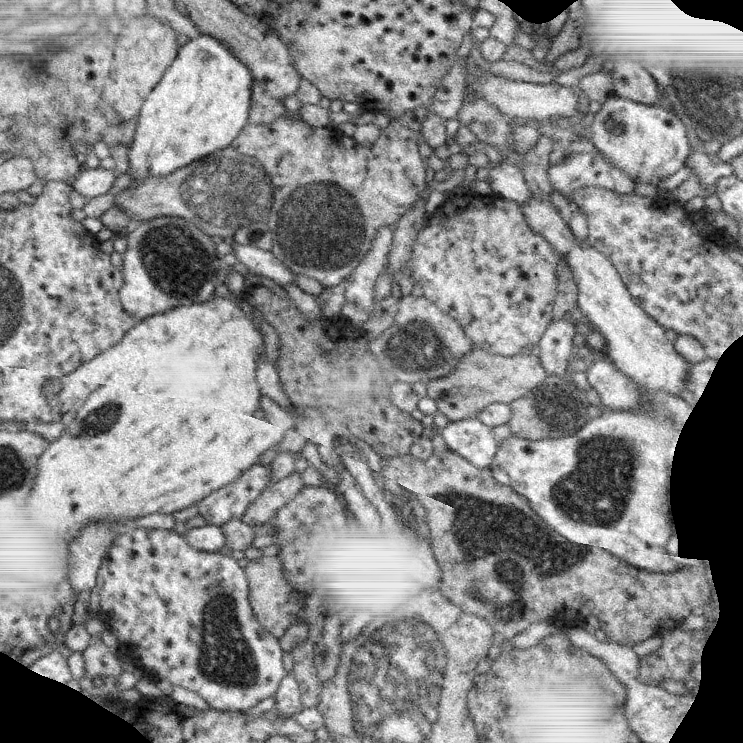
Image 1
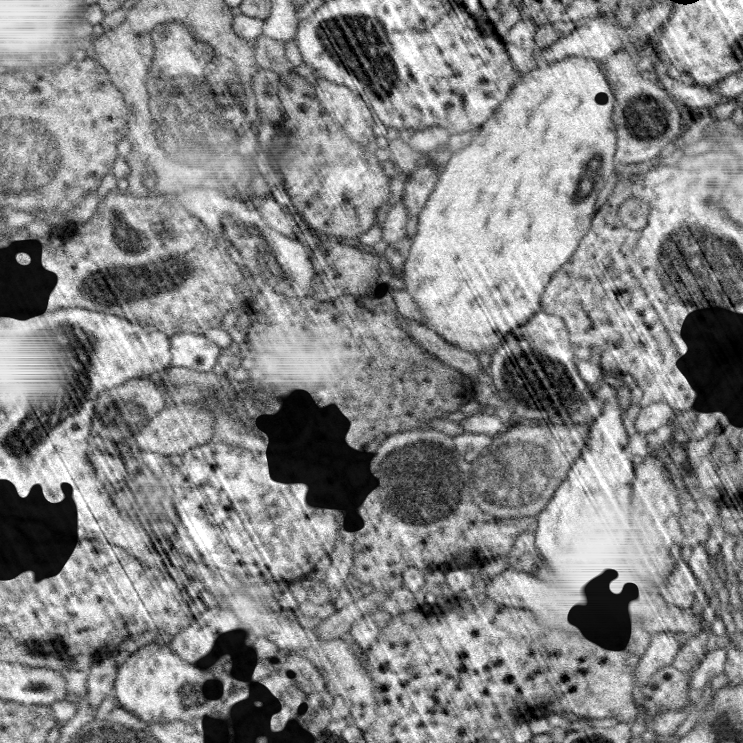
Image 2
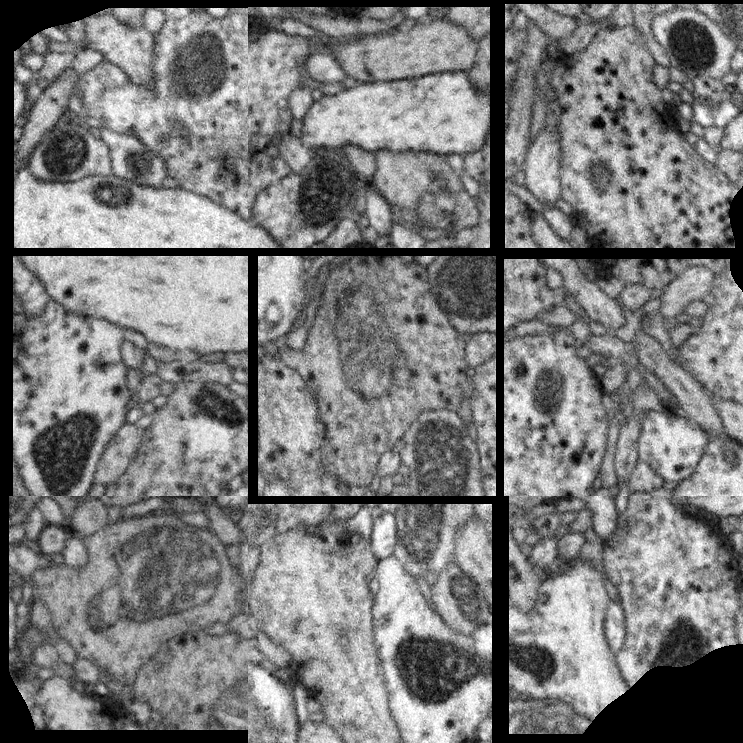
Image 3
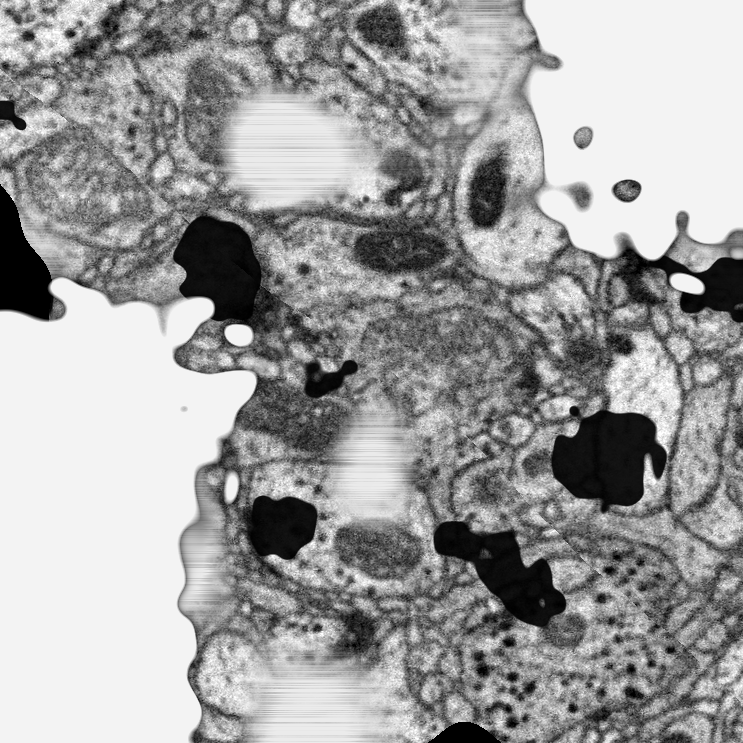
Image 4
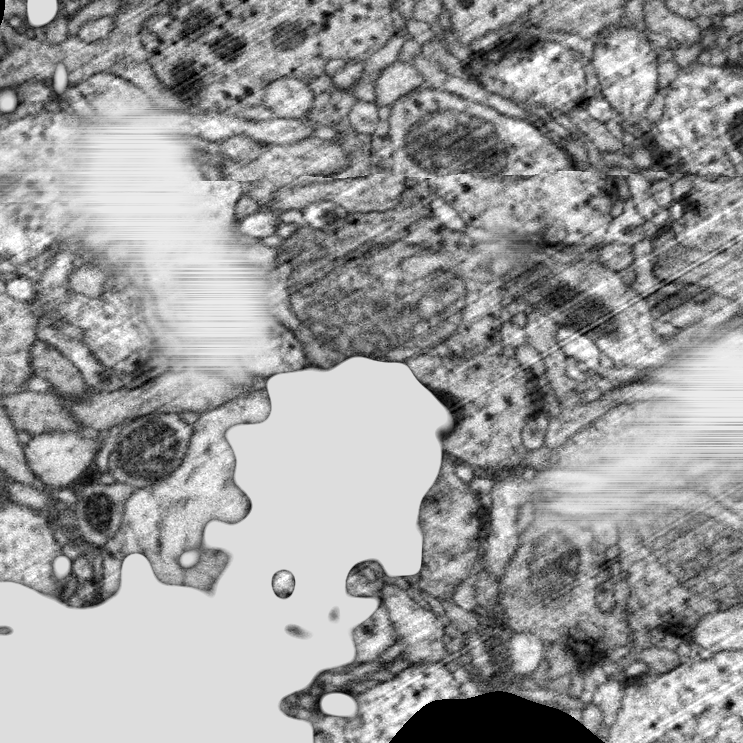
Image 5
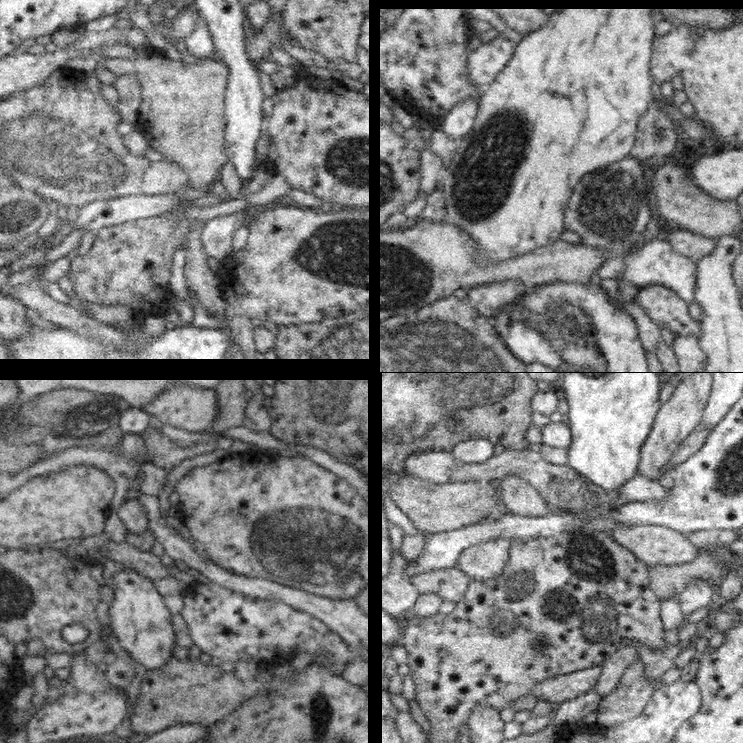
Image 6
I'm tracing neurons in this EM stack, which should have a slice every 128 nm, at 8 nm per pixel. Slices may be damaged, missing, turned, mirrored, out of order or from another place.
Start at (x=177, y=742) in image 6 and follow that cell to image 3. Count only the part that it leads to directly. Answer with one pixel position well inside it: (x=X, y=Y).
(x=740, y=422)

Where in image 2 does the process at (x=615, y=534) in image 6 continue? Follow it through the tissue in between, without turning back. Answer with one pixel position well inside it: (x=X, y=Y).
(x=680, y=590)

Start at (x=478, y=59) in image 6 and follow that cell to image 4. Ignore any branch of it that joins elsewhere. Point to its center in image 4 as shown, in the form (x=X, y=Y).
(x=523, y=30)

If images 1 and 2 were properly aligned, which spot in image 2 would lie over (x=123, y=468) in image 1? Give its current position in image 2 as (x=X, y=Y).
(x=531, y=171)

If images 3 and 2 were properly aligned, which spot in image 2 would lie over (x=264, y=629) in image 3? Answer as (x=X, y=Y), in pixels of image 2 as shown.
(x=135, y=209)

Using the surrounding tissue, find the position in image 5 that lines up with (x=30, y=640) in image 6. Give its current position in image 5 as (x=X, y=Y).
(x=742, y=89)

